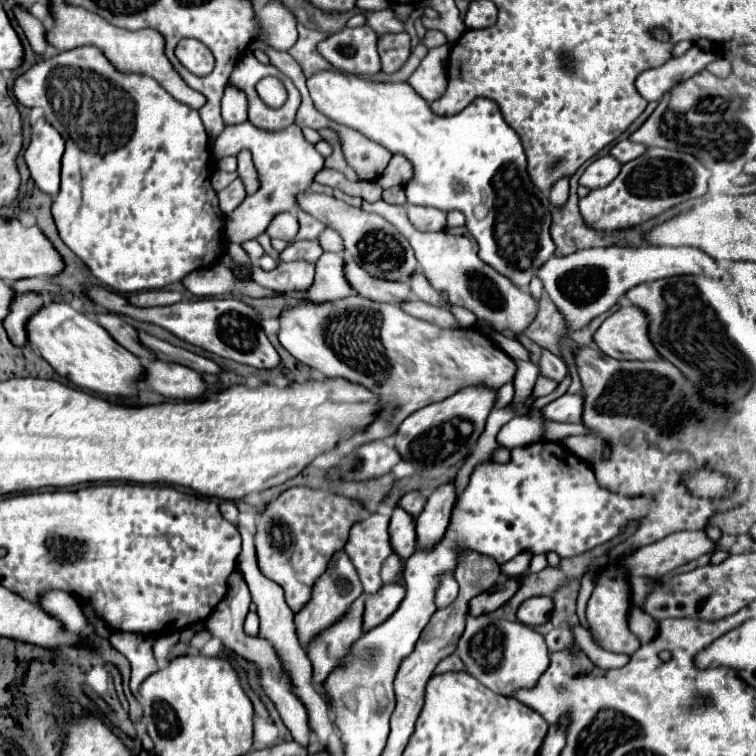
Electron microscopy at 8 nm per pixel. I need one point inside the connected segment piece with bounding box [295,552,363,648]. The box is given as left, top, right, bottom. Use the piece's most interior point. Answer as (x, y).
(334, 592)

